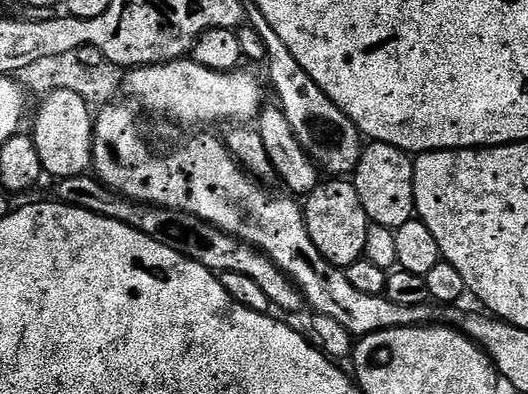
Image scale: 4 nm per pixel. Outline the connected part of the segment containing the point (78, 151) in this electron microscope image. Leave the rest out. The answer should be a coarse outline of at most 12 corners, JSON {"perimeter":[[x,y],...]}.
{"perimeter":[[73,91],[41,98],[32,136],[47,178],[94,163],[92,106]]}

